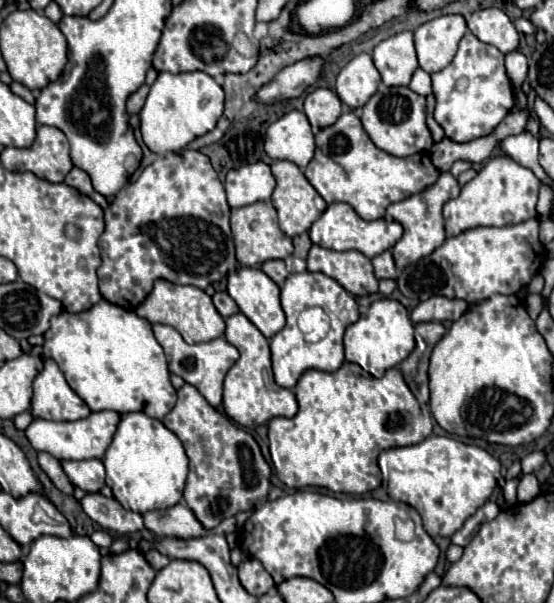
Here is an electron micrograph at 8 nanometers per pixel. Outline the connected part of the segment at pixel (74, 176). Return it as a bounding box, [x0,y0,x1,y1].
[65,167,93,195]

